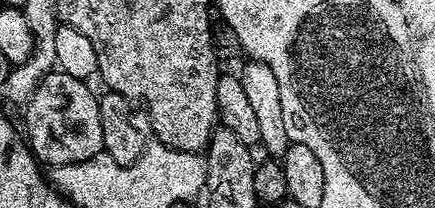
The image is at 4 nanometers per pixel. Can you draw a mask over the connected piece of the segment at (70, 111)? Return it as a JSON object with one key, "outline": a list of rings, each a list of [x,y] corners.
{"outline":[[[52,71],[43,76],[33,91],[31,100],[25,106],[26,140],[40,162],[48,161],[51,167],[72,165],[103,152],[99,97],[89,86],[87,81],[73,79],[73,75]]]}

